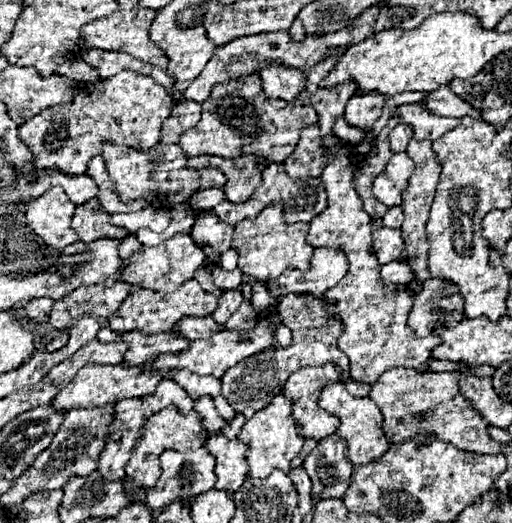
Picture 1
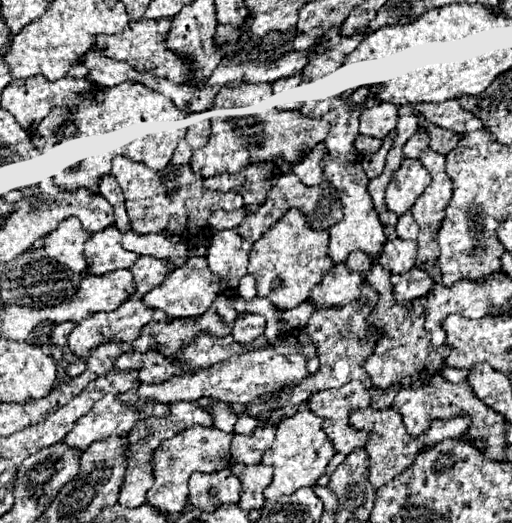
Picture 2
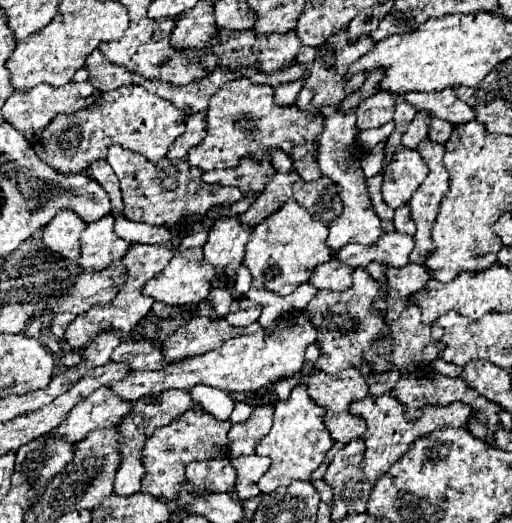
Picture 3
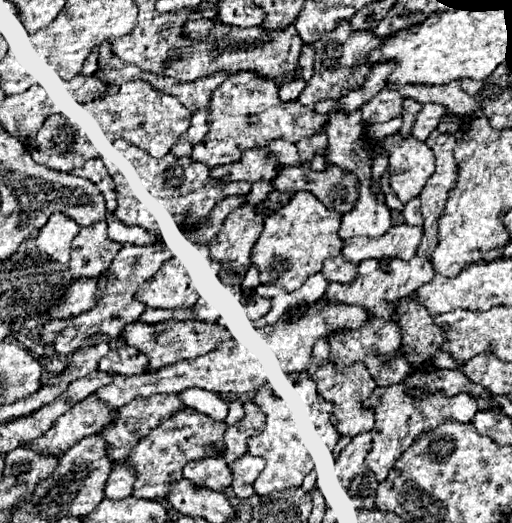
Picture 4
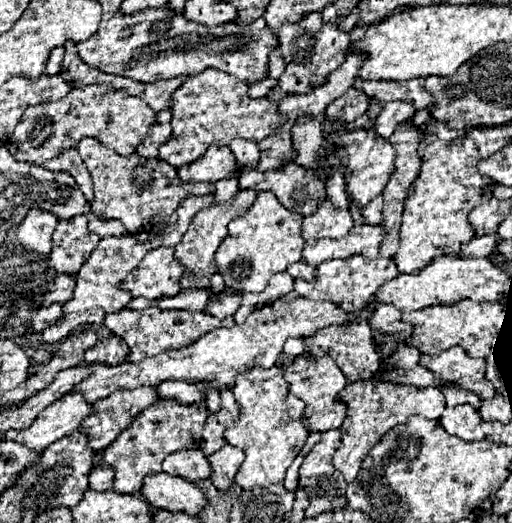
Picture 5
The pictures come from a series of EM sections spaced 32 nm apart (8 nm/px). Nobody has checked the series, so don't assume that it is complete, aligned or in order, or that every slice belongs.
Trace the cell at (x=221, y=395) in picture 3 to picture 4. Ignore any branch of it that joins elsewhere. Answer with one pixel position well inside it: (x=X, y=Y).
(x=206, y=402)

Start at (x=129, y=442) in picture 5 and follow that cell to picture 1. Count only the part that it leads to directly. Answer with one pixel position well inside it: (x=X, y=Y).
(x=168, y=431)

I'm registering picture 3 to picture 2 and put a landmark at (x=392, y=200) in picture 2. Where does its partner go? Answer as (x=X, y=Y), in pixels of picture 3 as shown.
(x=391, y=195)

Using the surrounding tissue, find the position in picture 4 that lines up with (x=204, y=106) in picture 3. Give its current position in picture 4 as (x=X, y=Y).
(x=210, y=102)

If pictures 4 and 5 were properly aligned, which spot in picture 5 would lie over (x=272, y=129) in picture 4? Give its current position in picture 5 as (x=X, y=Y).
(x=238, y=129)

